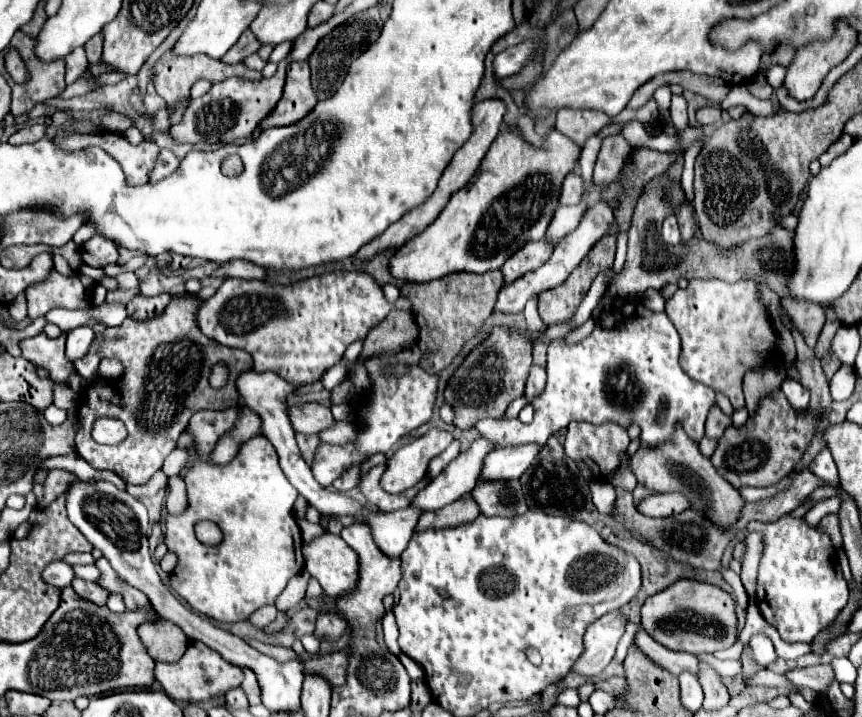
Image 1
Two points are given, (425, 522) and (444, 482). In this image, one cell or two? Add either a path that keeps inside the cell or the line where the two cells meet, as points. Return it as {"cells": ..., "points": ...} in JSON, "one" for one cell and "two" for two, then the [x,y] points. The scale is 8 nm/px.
{"cells":"two","points":[[424,512],[441,510],[442,508],[444,508],[444,506],[449,506],[450,504],[453,504],[454,502],[463,499],[463,497],[471,494]]}

